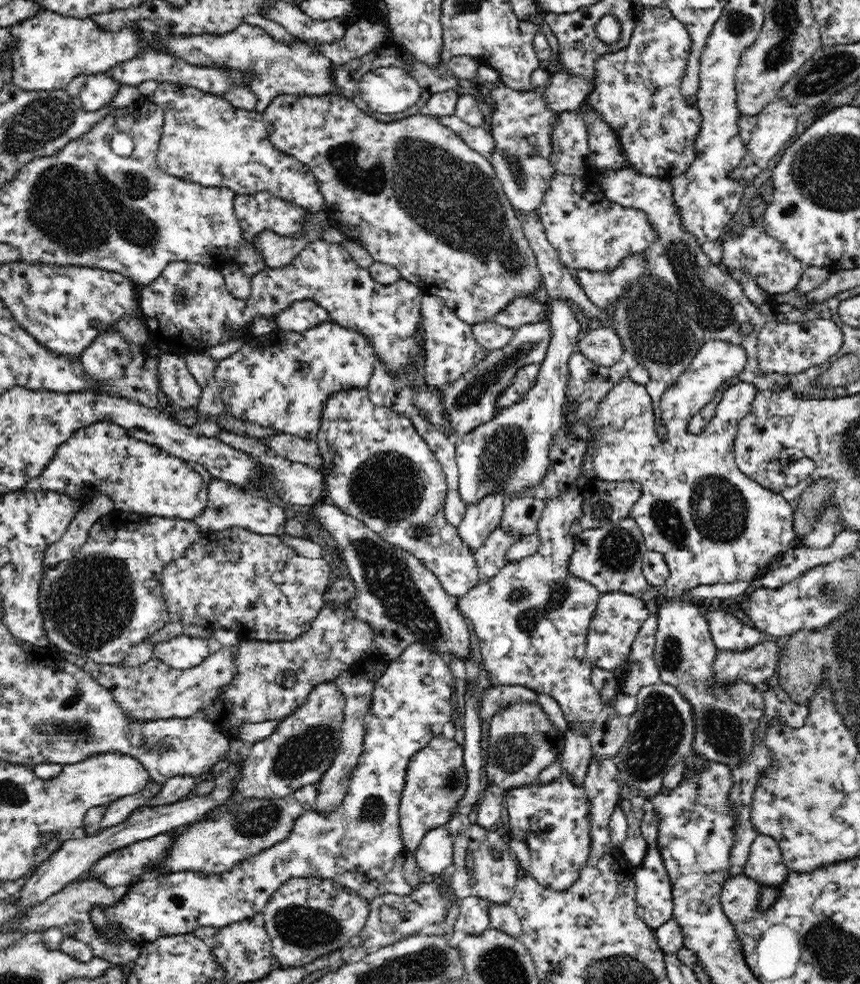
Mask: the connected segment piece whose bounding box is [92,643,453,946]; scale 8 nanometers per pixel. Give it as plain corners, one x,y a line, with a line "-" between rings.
415,643
409,648
406,648
402,654
394,660
387,662
386,670
382,673
382,676
375,682
375,687
372,695
372,703
368,712
368,719
366,720
366,734
363,744
362,754
359,756
358,764
354,767
348,792
339,804
337,809
334,809
332,813
319,813
316,808
308,810
303,813
298,820
295,820
293,828
290,834
286,837
286,840
279,841
274,845
274,848
263,849
262,852
256,853
253,857
249,857
247,861
242,864
236,865
230,872
224,873
202,873
202,872
174,872
167,873
166,875
157,875
153,877
145,877
141,882
134,882
131,886
128,886
124,895
118,898
118,903
113,907
95,907
92,910
92,922
96,925
96,928
106,930
111,926
116,925
116,928
120,929
120,934
117,936
117,943
122,941
128,941
128,943
134,943
137,946
142,946
157,938
164,936
174,936
179,934
186,934
195,931
200,926
213,926
214,928
222,928
226,925
233,923
243,922
247,919
252,919
256,914
260,914
264,911
266,904
269,903
270,896
274,892
278,891
283,883
286,883
289,879
305,879
306,877
318,877
318,879
331,879
339,885
339,887
346,888
356,895
360,895
364,900
370,902
376,896
385,895
386,893
398,894
404,896
404,894
410,894
413,888
408,886
406,878
404,877
404,862
406,862
406,856
408,851
405,848
403,841
401,840
401,832
399,827
399,806
402,796
402,791
405,785
407,764
410,762
411,756
414,756
415,752
426,748
426,745
433,738
442,735
442,727
446,722
451,722
453,719
450,705
450,696
452,696
452,674
448,667
448,661
443,659
443,655
439,655
437,652
432,651
426,645
421,643

